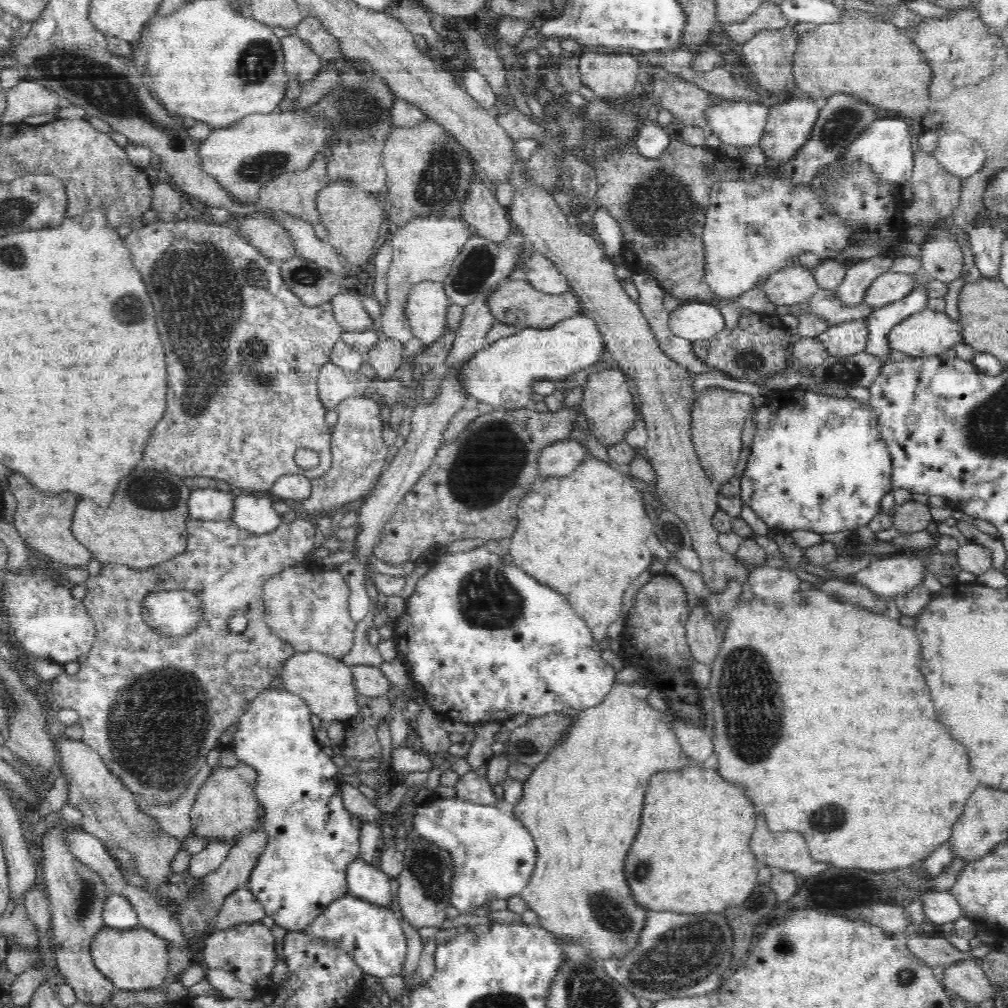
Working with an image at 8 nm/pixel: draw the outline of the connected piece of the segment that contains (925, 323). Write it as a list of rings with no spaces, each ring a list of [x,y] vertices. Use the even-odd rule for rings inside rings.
[[[928,308],[902,320],[887,335],[890,348],[912,357],[944,355],[949,348],[964,342],[960,322],[950,319],[945,312],[936,312]]]

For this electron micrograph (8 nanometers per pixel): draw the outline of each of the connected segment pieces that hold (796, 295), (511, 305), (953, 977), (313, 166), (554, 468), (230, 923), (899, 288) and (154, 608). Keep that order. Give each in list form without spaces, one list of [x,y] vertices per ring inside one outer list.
[[[799,264],[772,274],[764,283],[768,300],[775,305],[805,303],[819,289],[813,272]]]
[[[506,280],[496,287],[494,292],[490,292],[486,300],[486,305],[490,307],[490,313],[494,315],[495,322],[515,326],[518,329],[526,327],[536,327],[542,329],[558,324],[561,320],[572,318],[583,312],[578,295],[566,291],[559,295],[548,294],[537,291],[528,281]]]
[[[976,961],[956,962],[944,969],[943,987],[964,1001],[977,1006],[995,996],[993,985]]]
[[[321,151],[315,154],[314,160],[312,160],[308,168],[296,172],[287,172],[284,175],[270,179],[270,182],[267,182],[260,189],[260,204],[271,209],[286,211],[288,214],[300,217],[302,220],[308,221],[313,225],[320,223],[320,213],[317,211],[315,204],[318,192],[320,192],[322,188],[328,186],[328,179],[326,176],[327,164],[328,155],[326,152]]]
[[[576,439],[556,441],[542,449],[539,456],[538,479],[564,478],[575,472],[585,460],[588,450]]]
[[[238,888],[222,904],[220,912],[212,922],[216,931],[232,928],[238,923],[261,921],[264,918],[264,907],[256,901],[250,889]]]
[[[887,271],[870,284],[862,303],[878,309],[888,303],[902,300],[914,288],[916,288],[916,274]]]
[[[188,590],[148,594],[141,613],[146,624],[164,636],[186,636],[204,618],[198,596]]]

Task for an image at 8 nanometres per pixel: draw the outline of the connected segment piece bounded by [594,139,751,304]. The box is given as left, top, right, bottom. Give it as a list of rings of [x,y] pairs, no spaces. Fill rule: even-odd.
[[[677,139],[655,159],[642,157],[632,142],[618,145],[606,158],[596,162],[594,169],[596,206],[605,208],[621,228],[624,265],[632,273],[648,272],[660,281],[660,287],[681,303],[695,300],[717,304],[720,297],[703,279],[705,210],[713,184],[746,179],[750,168],[718,149],[695,147]],[[708,163],[713,170],[704,173]]]

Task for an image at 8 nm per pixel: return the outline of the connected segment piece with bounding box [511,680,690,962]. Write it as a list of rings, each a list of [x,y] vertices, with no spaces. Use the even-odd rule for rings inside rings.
[[[636,680],[633,684],[614,682],[610,692],[600,704],[582,709],[575,716],[574,724],[568,728],[567,732],[564,732],[563,741],[550,750],[550,754],[538,763],[532,770],[532,774],[526,778],[526,781],[523,781],[524,792],[522,798],[518,804],[511,807],[516,819],[520,819],[532,833],[537,852],[536,866],[534,872],[532,872],[532,878],[521,890],[521,898],[525,900],[532,912],[536,912],[537,923],[542,928],[553,932],[566,943],[584,946],[594,962],[603,962],[618,956],[623,958],[628,952],[634,951],[639,944],[640,932],[646,924],[646,912],[648,910],[638,905],[634,901],[634,897],[630,896],[630,888],[628,888],[628,882],[626,882],[626,876],[624,876],[624,858],[626,858],[626,854],[628,854],[628,850],[630,850],[632,842],[638,834],[638,828],[640,828],[640,818],[642,818],[642,808],[644,808],[644,792],[648,788],[650,776],[656,774],[656,772],[684,770],[684,768],[688,768],[690,762],[690,758],[681,751],[680,741],[678,741],[673,729],[673,724],[677,720],[676,716],[669,710],[669,707],[664,712],[660,712],[647,703],[647,696],[652,691],[653,687],[649,681]]]

